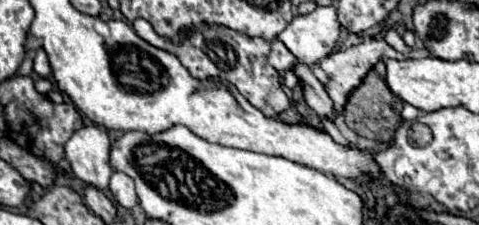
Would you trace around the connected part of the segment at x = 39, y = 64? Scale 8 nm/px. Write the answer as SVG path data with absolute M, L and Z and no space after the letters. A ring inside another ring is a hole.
M42 48L38 50L38 54L36 54L36 58L34 58L34 70L36 70L42 78L50 76L50 62L46 60L46 52L44 52Z

